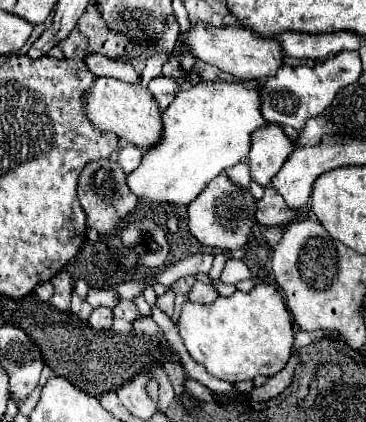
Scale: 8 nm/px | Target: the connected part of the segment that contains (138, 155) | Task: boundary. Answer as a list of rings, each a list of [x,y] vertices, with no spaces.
[[[129,145],[129,147],[125,147],[125,149],[119,151],[117,163],[123,167],[125,173],[131,173],[131,171],[135,171],[135,169],[139,167],[139,163],[141,163],[141,159],[143,159],[143,153],[145,153],[145,151],[137,149],[135,145]]]

